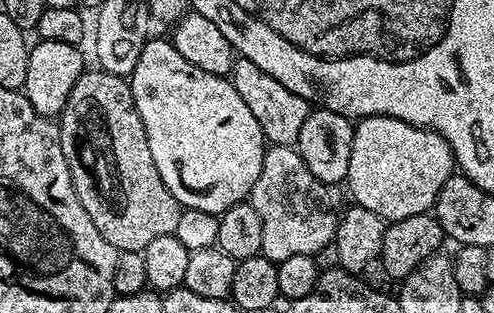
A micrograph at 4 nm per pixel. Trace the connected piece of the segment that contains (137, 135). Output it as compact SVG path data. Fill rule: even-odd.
M99 67L92 69L91 73L90 70L84 71L80 79L76 79L76 87L72 87L72 95L68 95L68 103L60 114L64 159L68 159L68 171L72 175L76 195L84 211L88 211L88 219L96 223L96 231L100 231L100 235L104 235L104 239L108 239L119 253L142 253L152 239L160 239L160 235L176 231L176 223L184 207L174 198L172 191L168 191L164 179L160 179L160 171L156 171L156 163L152 163L148 135L136 111L129 80L125 76L108 74Z

